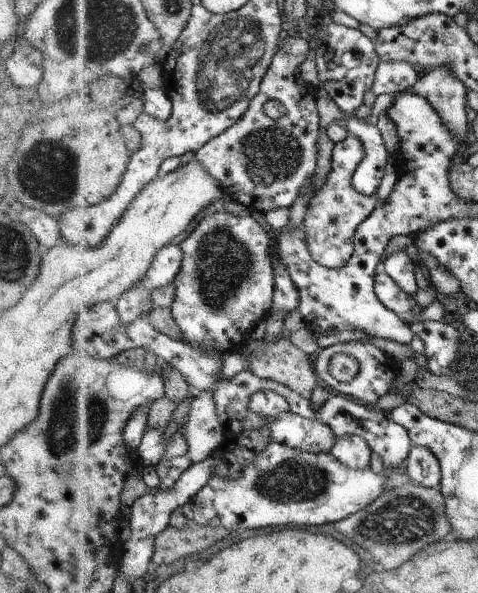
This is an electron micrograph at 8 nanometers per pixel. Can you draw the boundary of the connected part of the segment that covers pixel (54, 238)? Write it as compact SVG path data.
M23 206L21 213L19 213L16 219L31 229L31 233L43 245L41 250L56 247L62 240L57 216L50 216L43 213L43 211L37 211L36 209Z

